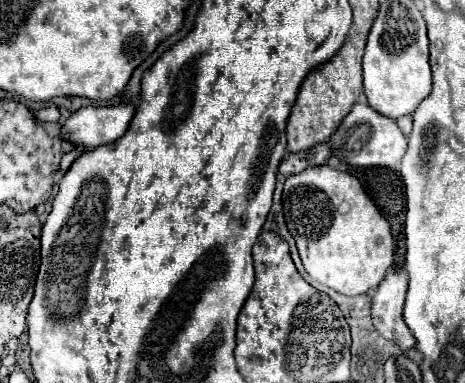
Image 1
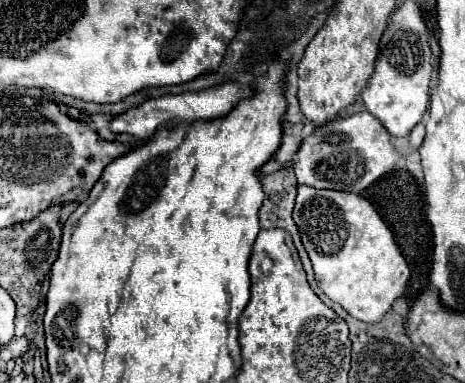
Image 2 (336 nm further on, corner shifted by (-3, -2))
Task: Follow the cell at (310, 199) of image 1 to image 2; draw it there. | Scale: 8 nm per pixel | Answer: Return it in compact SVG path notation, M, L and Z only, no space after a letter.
M299 186L293 220L313 262L319 288L353 318L369 324L379 322L391 308L393 300L405 294L409 266L397 248L391 230L385 226L367 198L355 192Z

